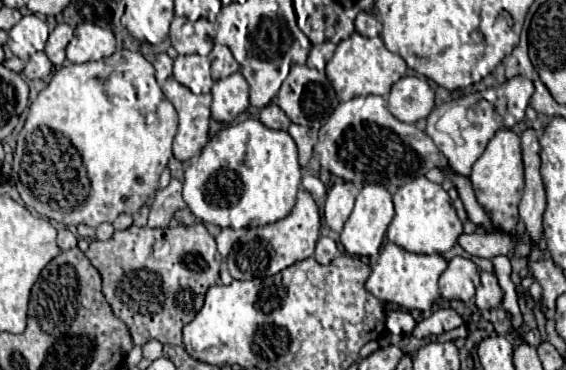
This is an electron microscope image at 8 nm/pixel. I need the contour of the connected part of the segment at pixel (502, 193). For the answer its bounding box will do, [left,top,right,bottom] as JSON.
[470,129,524,233]

